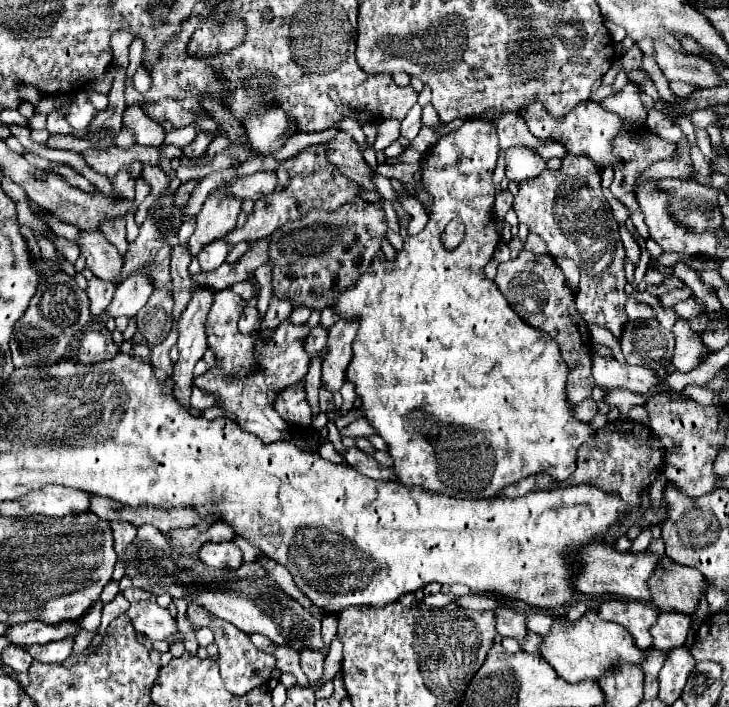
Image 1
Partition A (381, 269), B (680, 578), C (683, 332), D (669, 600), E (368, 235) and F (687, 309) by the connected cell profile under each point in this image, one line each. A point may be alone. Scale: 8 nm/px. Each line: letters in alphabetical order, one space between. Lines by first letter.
A
B D
C
E
F

